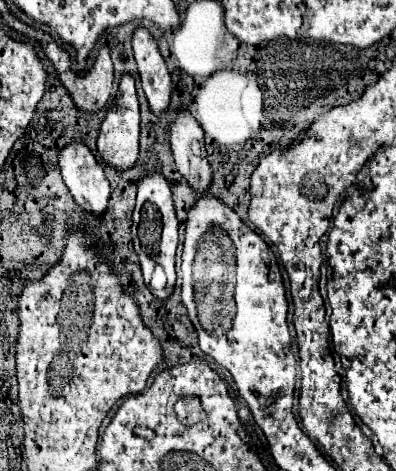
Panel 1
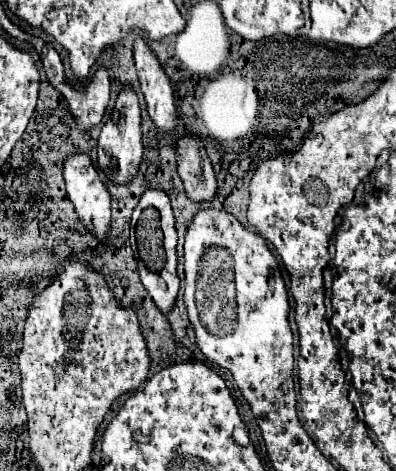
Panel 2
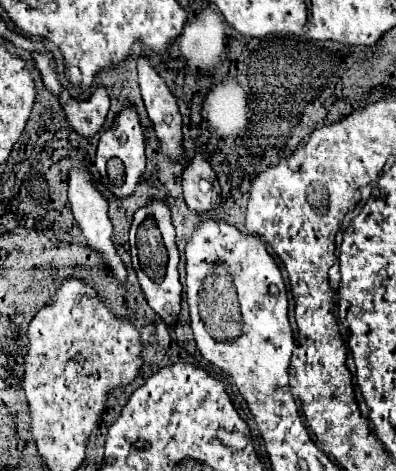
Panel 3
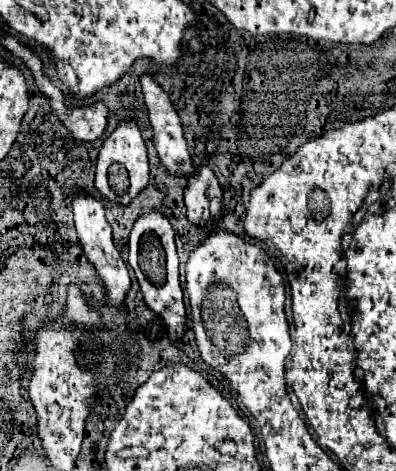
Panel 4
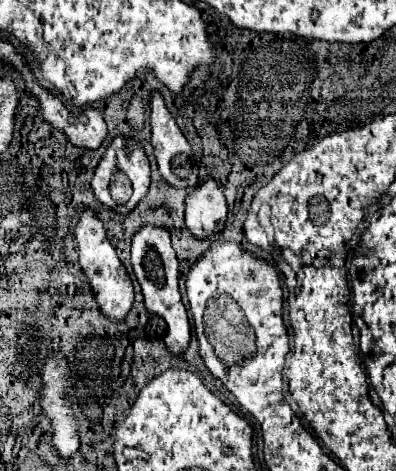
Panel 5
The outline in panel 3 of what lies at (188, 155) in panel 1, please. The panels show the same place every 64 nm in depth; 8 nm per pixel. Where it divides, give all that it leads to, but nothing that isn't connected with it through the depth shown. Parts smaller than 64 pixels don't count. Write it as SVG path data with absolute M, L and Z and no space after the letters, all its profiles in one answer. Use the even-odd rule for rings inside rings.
M196 154L192 162L184 168L182 176L184 200L192 212L206 214L220 206L220 186L214 170L202 154Z

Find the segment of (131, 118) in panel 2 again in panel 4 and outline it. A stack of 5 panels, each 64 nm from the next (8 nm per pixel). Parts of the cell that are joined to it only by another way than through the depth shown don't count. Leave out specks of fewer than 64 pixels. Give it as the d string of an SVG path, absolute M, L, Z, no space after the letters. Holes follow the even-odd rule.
M122 122L102 144L100 148L100 154L98 154L98 162L96 162L96 180L94 180L94 186L96 190L102 194L102 198L110 200L110 202L116 202L116 204L122 204L122 206L128 206L132 202L134 196L138 196L146 186L148 186L148 180L150 180L150 168L148 168L148 156L146 156L146 146L144 146L144 140L140 136L140 130L134 122ZM112 164L124 164L124 168L128 170L130 174L130 192L124 194L124 196L118 196L110 190L108 186L108 168Z

